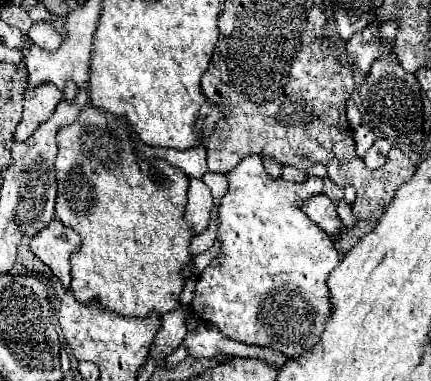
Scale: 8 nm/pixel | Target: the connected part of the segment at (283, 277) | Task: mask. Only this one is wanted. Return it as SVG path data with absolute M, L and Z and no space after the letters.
M250 156L228 174L230 188L224 194L218 212L218 240L222 242L222 252L200 274L192 310L200 320L204 318L206 322L214 324L218 332L230 340L272 348L288 358L296 358L300 352L312 350L322 338L324 324L332 314L326 278L340 264L342 256L336 252L332 238L320 230L300 208L304 200L324 192L324 182L320 178L308 178L300 183L270 178L260 164L262 160L258 156Z

